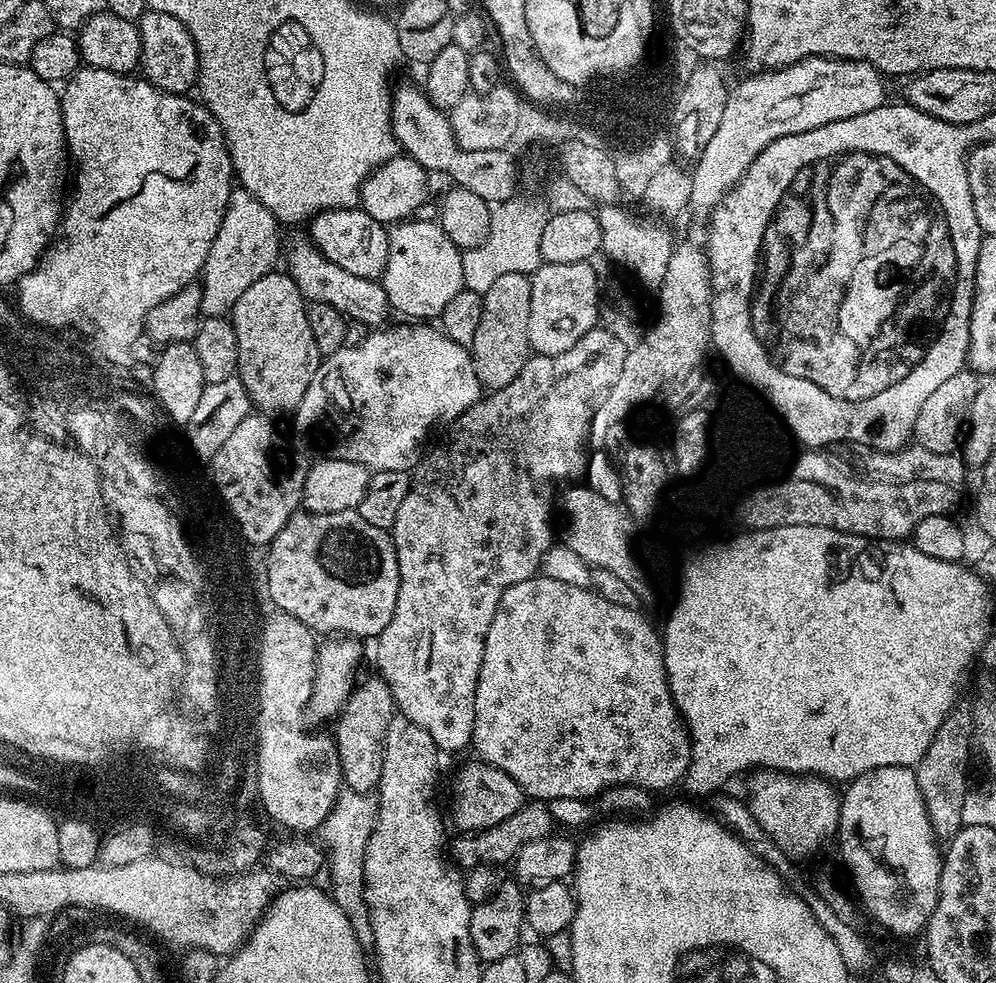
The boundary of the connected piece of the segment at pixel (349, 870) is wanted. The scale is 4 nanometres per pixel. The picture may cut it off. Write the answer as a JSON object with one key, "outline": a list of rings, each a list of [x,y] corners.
{"outline":[[[341,791],[318,829],[319,843],[330,857],[326,864],[326,876],[328,872],[329,878],[332,879],[330,895],[346,914],[360,947],[365,950],[372,948],[374,930],[370,926],[368,907],[364,901],[364,851],[376,825],[377,803],[377,797],[367,792]]]}

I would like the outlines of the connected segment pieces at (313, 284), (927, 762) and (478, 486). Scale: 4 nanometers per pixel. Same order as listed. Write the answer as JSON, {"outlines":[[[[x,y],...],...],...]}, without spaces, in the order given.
{"outlines":[[[[305,238],[301,244],[290,245],[289,248],[287,245],[286,258],[287,254],[288,265],[286,265],[286,271],[296,281],[298,290],[304,296],[305,301],[314,304],[329,304],[330,306],[334,306],[334,310],[341,312],[349,321],[357,320],[358,322],[367,324],[369,329],[372,330],[381,327],[387,321],[384,319],[387,318],[388,312],[390,313],[390,305],[383,283],[377,282],[376,280],[367,280],[358,274],[350,274],[350,270],[342,270],[342,266],[330,262],[330,258],[326,258],[324,253],[308,238]]],[[[966,700],[957,701],[955,707],[943,719],[942,726],[935,732],[930,748],[914,768],[919,789],[922,790],[923,801],[926,802],[927,816],[931,820],[932,829],[942,840],[956,836],[964,825],[962,809],[970,791],[968,766],[973,736],[972,705]]],[[[604,326],[593,328],[592,332],[583,336],[574,347],[557,356],[529,355],[522,374],[510,386],[489,391],[487,395],[477,400],[474,407],[466,410],[460,415],[460,419],[455,421],[456,433],[441,448],[427,453],[419,469],[420,477],[417,475],[413,479],[412,487],[408,489],[402,507],[398,510],[398,518],[394,518],[390,535],[392,545],[396,548],[400,585],[398,602],[394,606],[394,618],[390,618],[386,630],[382,630],[378,637],[380,643],[376,648],[376,660],[380,663],[378,672],[392,690],[392,698],[399,715],[410,718],[410,722],[418,722],[418,726],[422,726],[422,730],[426,730],[426,734],[434,738],[436,747],[441,753],[460,752],[464,747],[467,749],[471,745],[474,734],[474,694],[478,686],[478,674],[482,666],[482,654],[486,634],[490,630],[490,622],[502,602],[502,594],[506,594],[510,586],[518,586],[518,582],[526,582],[541,571],[540,563],[552,548],[552,483],[555,480],[576,482],[581,479],[581,468],[584,468],[582,435],[588,423],[589,406],[596,408],[604,388],[608,388],[612,380],[616,380],[616,372],[620,372],[621,359],[620,344],[605,335]]]]}

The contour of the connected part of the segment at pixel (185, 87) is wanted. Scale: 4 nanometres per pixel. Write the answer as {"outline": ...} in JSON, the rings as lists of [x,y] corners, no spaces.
{"outline":[[[145,10],[138,21],[140,30],[140,68],[143,79],[150,81],[164,92],[173,92],[179,96],[191,93],[200,79],[200,51],[194,38],[178,18]]]}

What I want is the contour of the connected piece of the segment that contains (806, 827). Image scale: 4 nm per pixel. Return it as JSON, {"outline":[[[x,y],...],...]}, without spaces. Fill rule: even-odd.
{"outline":[[[756,770],[751,773],[746,803],[756,822],[793,861],[801,862],[820,848],[820,840],[837,835],[840,827],[841,793],[823,776]]]}

